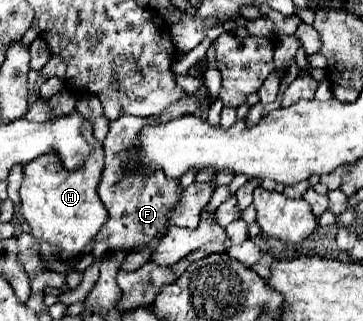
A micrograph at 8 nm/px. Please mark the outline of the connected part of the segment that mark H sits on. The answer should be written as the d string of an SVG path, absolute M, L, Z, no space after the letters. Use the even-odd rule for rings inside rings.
M89 126L81 128L81 134L91 144L93 152L87 162L75 170L63 168L55 152L43 154L23 166L21 186L21 212L25 222L31 226L31 234L37 242L49 242L61 248L61 258L75 258L103 228L107 222L107 210L97 196L97 186L103 174L103 146L95 140Z

